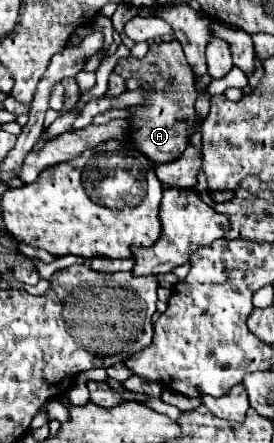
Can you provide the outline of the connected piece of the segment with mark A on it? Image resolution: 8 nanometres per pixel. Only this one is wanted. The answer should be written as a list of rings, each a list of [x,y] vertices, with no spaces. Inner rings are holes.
[[[177,39],[153,43],[149,47],[149,53],[143,59],[125,57],[119,59],[115,65],[115,71],[127,79],[137,73],[139,79],[145,81],[145,87],[155,87],[143,105],[137,105],[131,109],[133,119],[133,143],[143,151],[153,163],[167,163],[177,159],[185,145],[189,143],[189,135],[193,133],[193,121],[195,121],[195,74],[187,62],[181,45]]]

